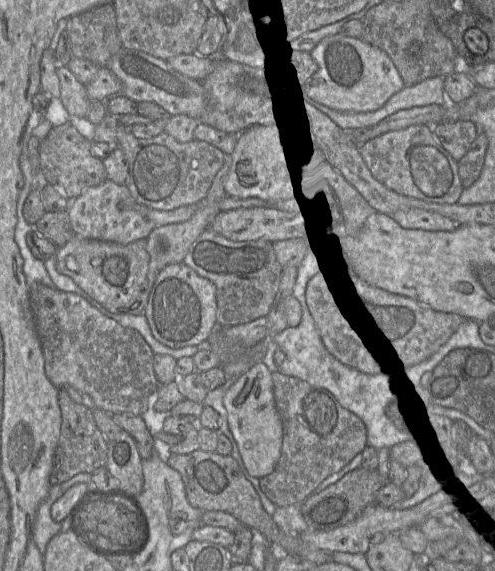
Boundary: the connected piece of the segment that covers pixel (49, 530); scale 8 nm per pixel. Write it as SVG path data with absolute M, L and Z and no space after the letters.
M59 485L51 486L48 496L37 509L32 534L38 549L43 555L49 541L63 529L69 527L69 518L58 524L53 524L51 522L51 506L63 495L64 492L65 491L60 489Z

